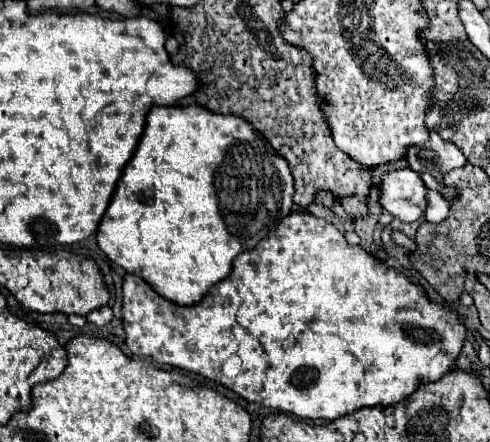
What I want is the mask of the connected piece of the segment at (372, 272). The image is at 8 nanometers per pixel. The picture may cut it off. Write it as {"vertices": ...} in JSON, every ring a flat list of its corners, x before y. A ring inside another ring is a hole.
{"vertices":[[308,212,288,214,280,222,280,226,274,228,274,232,270,232,262,242,258,242,256,248,238,254,232,262,232,272,224,280,216,282,208,290,208,294,192,306,176,306,176,304,168,302,166,298,162,298,158,292,154,292,154,288,148,282,144,282,142,278,138,278,134,274,126,274,122,280,122,326,126,332,126,346,128,346,130,354,152,358,160,364,178,366,178,368,188,370,192,374,200,374,202,378,218,382,224,388,232,390,234,394,238,394,246,402,262,404,262,406,290,412,298,418,310,418,310,420,336,420,336,418,352,414,354,410,360,410,364,406,388,406,388,404,394,404,394,402,410,396,420,384,434,382,434,380,442,378,442,374,450,372,450,368,454,366,458,352,462,348,464,336,466,336,466,326,458,320,456,312,452,312,444,306,432,304,420,286,410,284,406,280,406,276,384,266,380,260,376,260,374,256,364,252,360,246,350,246,344,240,344,234,336,226,332,226,330,222,320,220],[230,356,238,356,242,362,242,368,240,368,238,376,234,376,234,378,222,376,222,364]]}

